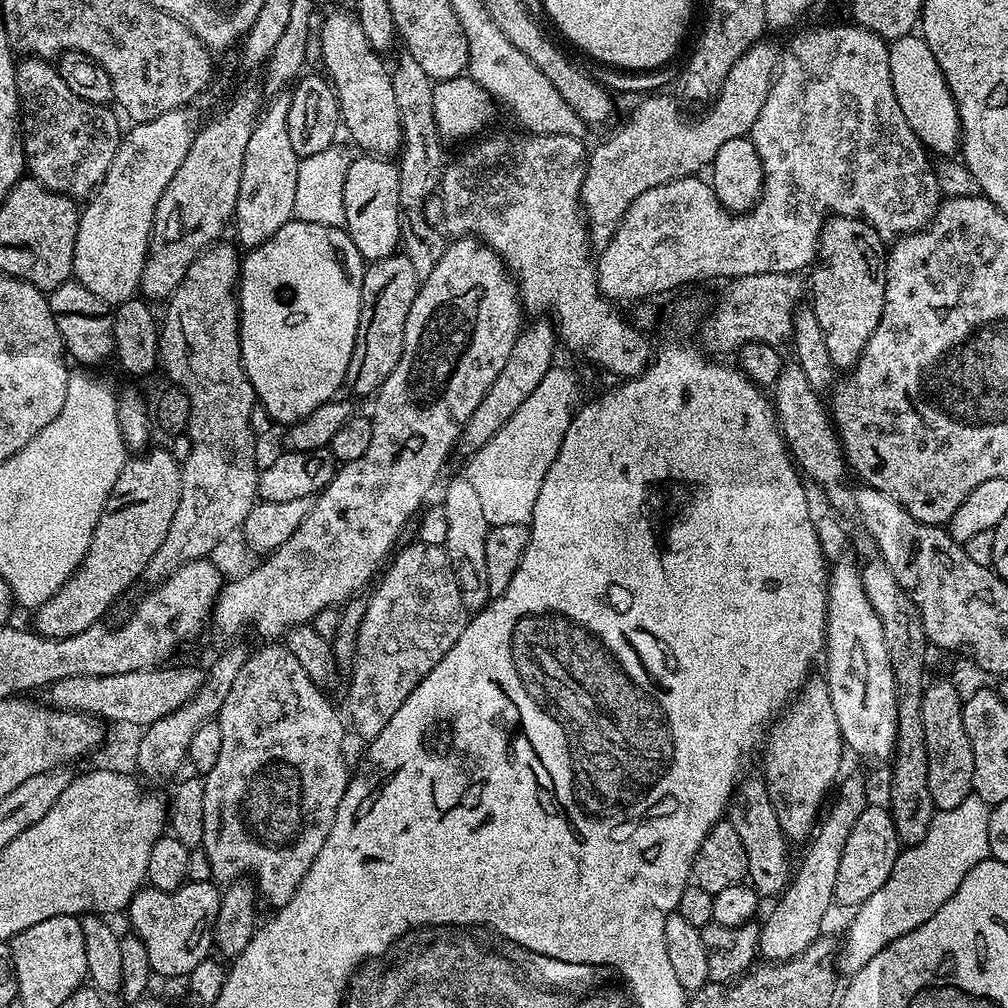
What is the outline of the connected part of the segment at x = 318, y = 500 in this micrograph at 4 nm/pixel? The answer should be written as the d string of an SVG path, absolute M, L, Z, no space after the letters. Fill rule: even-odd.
M462 236L453 239L445 247L442 258L438 258L434 270L430 270L430 274L423 277L418 294L414 298L414 306L410 306L410 315L406 317L406 338L402 342L402 358L398 358L398 366L394 366L390 378L386 378L386 382L374 397L376 405L373 406L372 412L370 411L372 437L366 454L362 454L362 458L341 463L337 467L335 478L313 499L310 514L306 514L302 526L298 526L298 530L294 530L294 534L290 534L290 538L286 542L282 542L282 546L278 546L276 551L265 559L268 560L265 564L257 563L248 574L236 579L229 579L221 587L220 597L216 599L214 609L214 624L217 624L224 632L240 632L252 624L253 630L261 636L261 641L272 642L283 637L290 626L307 624L313 621L320 611L343 606L357 594L360 594L360 591L371 580L372 575L374 578L381 571L385 561L393 555L394 549L397 547L396 538L412 514L414 516L425 503L423 500L427 498L428 491L435 486L436 479L439 478L440 471L443 470L444 463L448 460L448 455L454 452L457 447L470 414L474 414L474 410L478 410L478 402L482 402L482 398L486 398L486 390L490 390L490 386L494 386L494 378L498 378L498 374L502 374L502 366L506 366L506 358L510 358L510 350L514 350L514 342L520 337L522 331L520 316L522 317L522 305L519 287L510 275L508 267L500 259L499 254L487 247L484 241L477 240L475 236Z

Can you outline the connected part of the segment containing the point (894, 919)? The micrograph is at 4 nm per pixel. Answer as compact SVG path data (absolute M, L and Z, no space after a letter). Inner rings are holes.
M976 795L966 797L956 807L939 809L922 842L905 847L894 862L894 870L879 890L851 913L844 944L838 948L838 968L851 974L862 970L874 954L910 930L922 926L962 886L962 878L982 861L989 859L988 818L990 806Z

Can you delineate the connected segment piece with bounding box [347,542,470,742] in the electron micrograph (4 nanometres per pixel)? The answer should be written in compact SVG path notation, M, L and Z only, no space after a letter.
M411 542L391 557L386 571L379 577L380 585L372 597L367 597L364 605L364 617L356 635L356 656L350 665L352 681L348 684L348 716L350 728L371 742L382 734L386 722L394 718L394 710L410 698L414 686L442 662L442 658L458 642L462 630L470 619L469 609L465 608L460 593L460 583L452 569L452 563L441 546L430 546Z

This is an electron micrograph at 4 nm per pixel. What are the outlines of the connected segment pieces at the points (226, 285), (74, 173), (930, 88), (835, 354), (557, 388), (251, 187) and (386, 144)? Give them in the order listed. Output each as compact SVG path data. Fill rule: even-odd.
M217 242L211 248L207 248L192 263L190 270L186 270L186 278L182 278L182 282L167 301L166 307L168 307L168 313L162 316L162 323L160 324L160 364L162 365L162 372L164 368L165 374L172 379L169 381L175 387L183 390L186 398L190 398L190 422L188 423L186 434L192 443L192 453L190 454L190 458L182 461L180 469L180 501L178 502L178 510L174 510L174 518L170 522L170 530L166 534L166 538L162 538L162 546L158 546L158 551L154 553L154 558L150 558L150 562L143 574L143 579L145 581L149 580L149 585L152 586L159 584L160 581L167 578L174 570L186 566L186 562L208 558L214 550L214 546L218 545L218 542L221 542L230 533L243 529L246 514L250 514L250 510L258 502L256 495L256 481L258 479L256 444L258 444L258 440L257 437L252 435L250 424L251 410L258 404L258 401L254 386L249 382L248 376L244 372L244 363L240 357L240 301L238 299L238 281L240 279L242 256L235 247L232 249L230 245L224 243Z
M30 56L17 63L16 93L20 95L24 159L31 179L37 180L43 188L48 188L51 192L71 196L77 202L87 201L106 178L110 162L114 162L114 154L122 139L121 117L115 111L112 113L113 109L109 105L78 98L78 94L74 94L74 90L70 90L70 86L62 82L55 67L49 61L41 60L39 56Z
M913 34L891 41L888 44L888 53L894 98L898 98L898 106L902 106L906 122L910 122L910 130L914 130L914 134L929 153L940 158L955 157L960 147L958 106L946 86L946 78L934 54L930 54L923 35Z
M835 214L828 217L820 232L820 249L811 269L810 307L837 369L852 369L866 350L866 342L870 342L874 330L878 330L886 298L885 263L885 237L877 234L865 220Z
M552 367L546 378L538 382L534 394L514 410L510 422L506 422L506 426L502 426L502 430L467 461L466 479L478 494L478 503L482 505L488 525L510 526L531 521L538 490L542 490L546 470L550 470L550 462L554 462L562 446L579 392L575 378L566 369Z
M290 95L271 97L258 116L256 126L250 134L250 142L246 142L246 158L242 166L242 182L238 182L238 202L234 217L234 229L236 228L236 236L240 239L241 249L257 248L262 242L278 234L278 230L282 230L282 226L293 219L294 194L298 191L301 157L296 155L294 146L290 146L289 110Z
M348 10L335 11L318 24L318 31L324 59L322 68L336 90L343 131L352 135L361 153L381 158L395 157L404 143L404 135L400 129L398 101L394 99L389 65L384 65L385 57L366 42L366 34L362 34L362 26L355 15Z

